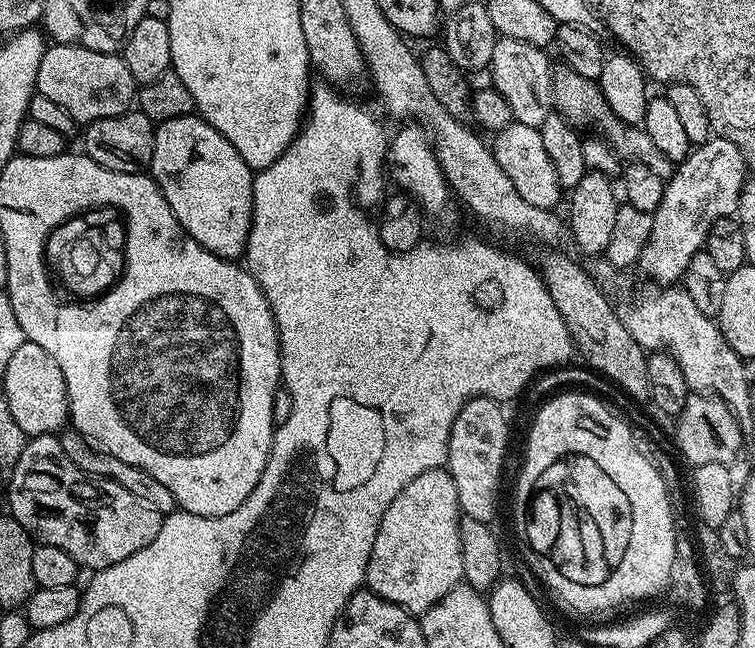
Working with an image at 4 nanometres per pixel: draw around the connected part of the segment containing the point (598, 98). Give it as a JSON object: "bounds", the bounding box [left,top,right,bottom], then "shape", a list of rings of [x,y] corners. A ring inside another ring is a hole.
{"bounds":[553,66,675,182],"shape":[[[567,66],[557,67],[553,71],[553,105],[561,115],[567,117],[578,128],[594,126],[601,132],[601,137],[612,145],[615,152],[626,162],[637,162],[650,167],[654,174],[665,182],[675,172],[675,161],[662,153],[658,146],[654,145],[650,136],[644,132],[643,127],[624,124],[610,110],[599,85],[590,79],[583,78],[577,71]]]}

